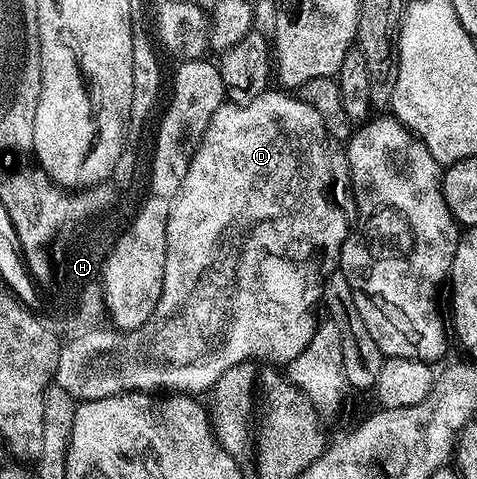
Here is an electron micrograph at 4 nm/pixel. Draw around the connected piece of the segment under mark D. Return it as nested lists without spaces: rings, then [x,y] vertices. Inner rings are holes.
[[[280,89],[264,91],[249,103],[225,102],[210,121],[198,149],[192,154],[188,169],[182,175],[182,182],[171,204],[167,220],[167,259],[164,280],[161,299],[154,309],[154,322],[147,331],[144,331],[144,335],[132,335],[128,343],[122,343],[120,339],[112,339],[112,343],[97,343],[97,340],[88,340],[85,337],[65,342],[60,348],[54,376],[55,386],[66,389],[66,393],[78,389],[78,391],[108,391],[112,395],[120,395],[122,379],[138,379],[138,367],[142,367],[142,363],[152,363],[152,393],[159,392],[163,387],[165,387],[163,390],[168,393],[197,393],[196,391],[208,393],[213,390],[219,378],[228,369],[239,363],[269,359],[272,363],[291,364],[292,360],[298,357],[298,353],[302,353],[302,349],[310,345],[310,337],[314,337],[318,318],[316,319],[315,313],[312,312],[312,306],[321,302],[324,284],[341,262],[350,232],[348,222],[351,224],[356,214],[357,205],[350,186],[345,148],[333,140],[326,125],[322,125],[322,117],[318,117],[318,113],[314,113],[310,105],[303,103],[295,94],[285,93]],[[91,358],[97,359],[96,379],[88,379],[88,364]]]

